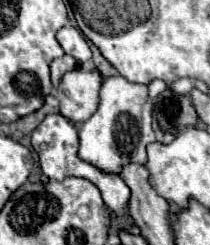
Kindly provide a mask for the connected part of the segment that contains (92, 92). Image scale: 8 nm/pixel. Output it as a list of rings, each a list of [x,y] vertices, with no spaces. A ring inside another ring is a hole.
[[[72,70],[66,72],[58,86],[60,114],[72,124],[86,122],[98,106],[98,92],[102,86],[102,76],[98,70]]]

